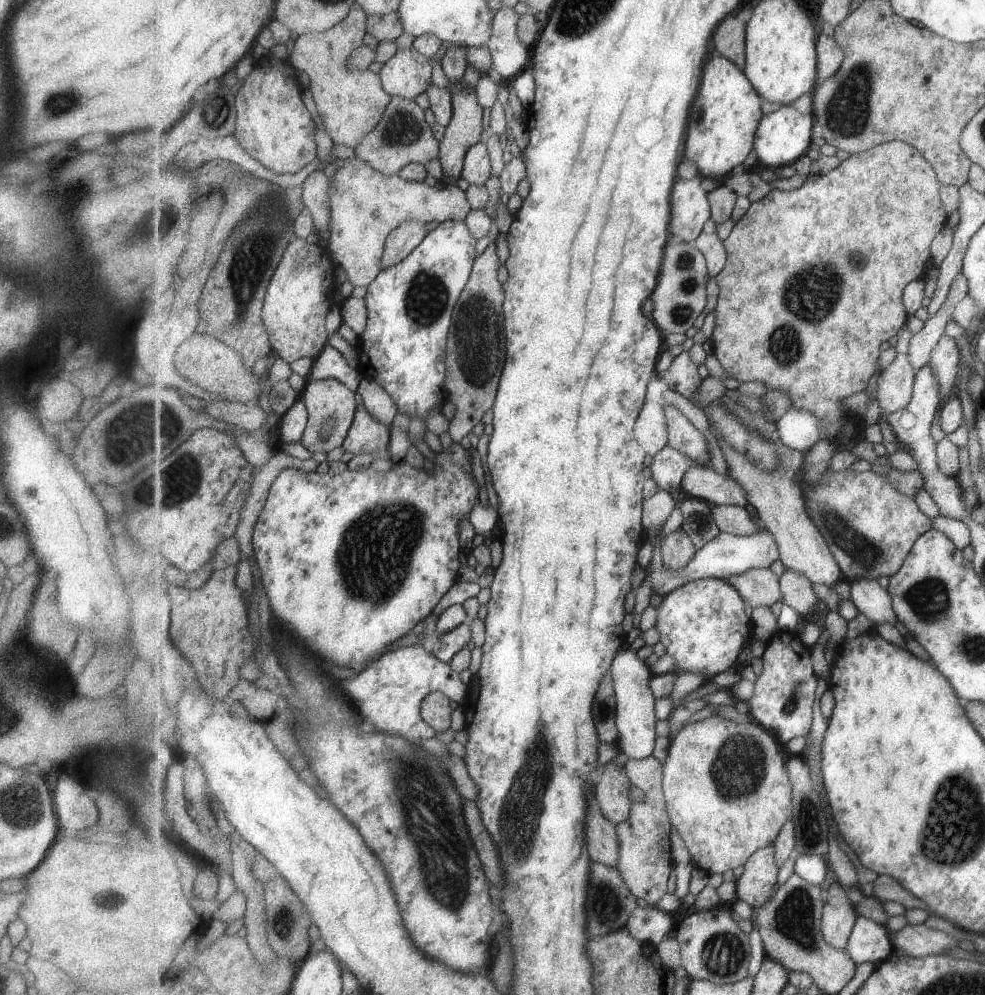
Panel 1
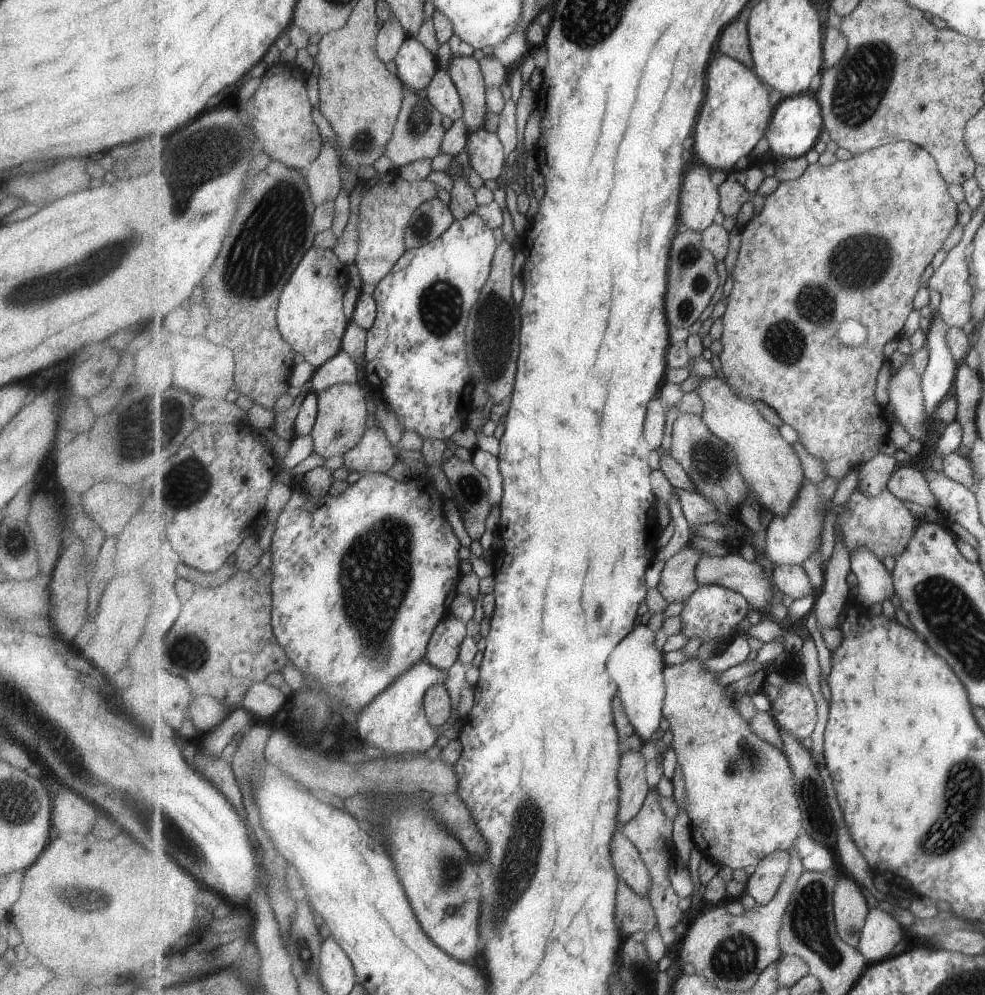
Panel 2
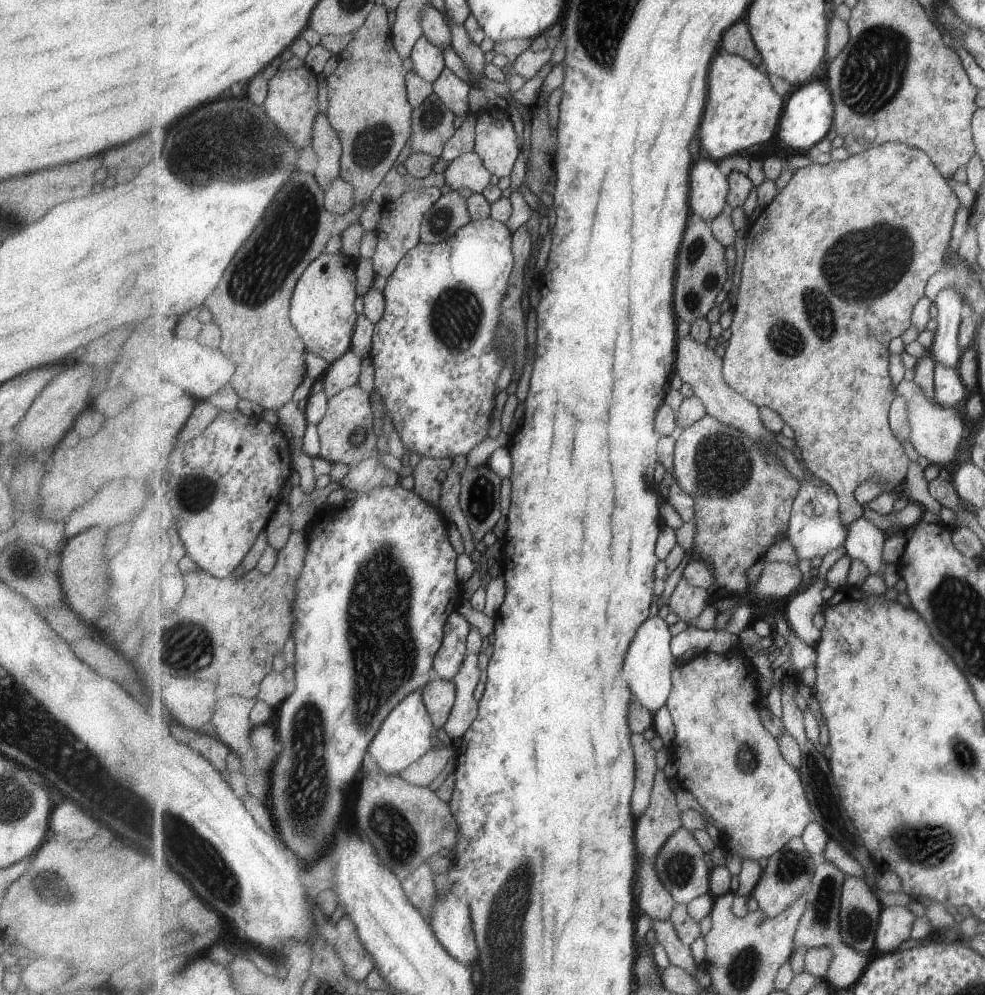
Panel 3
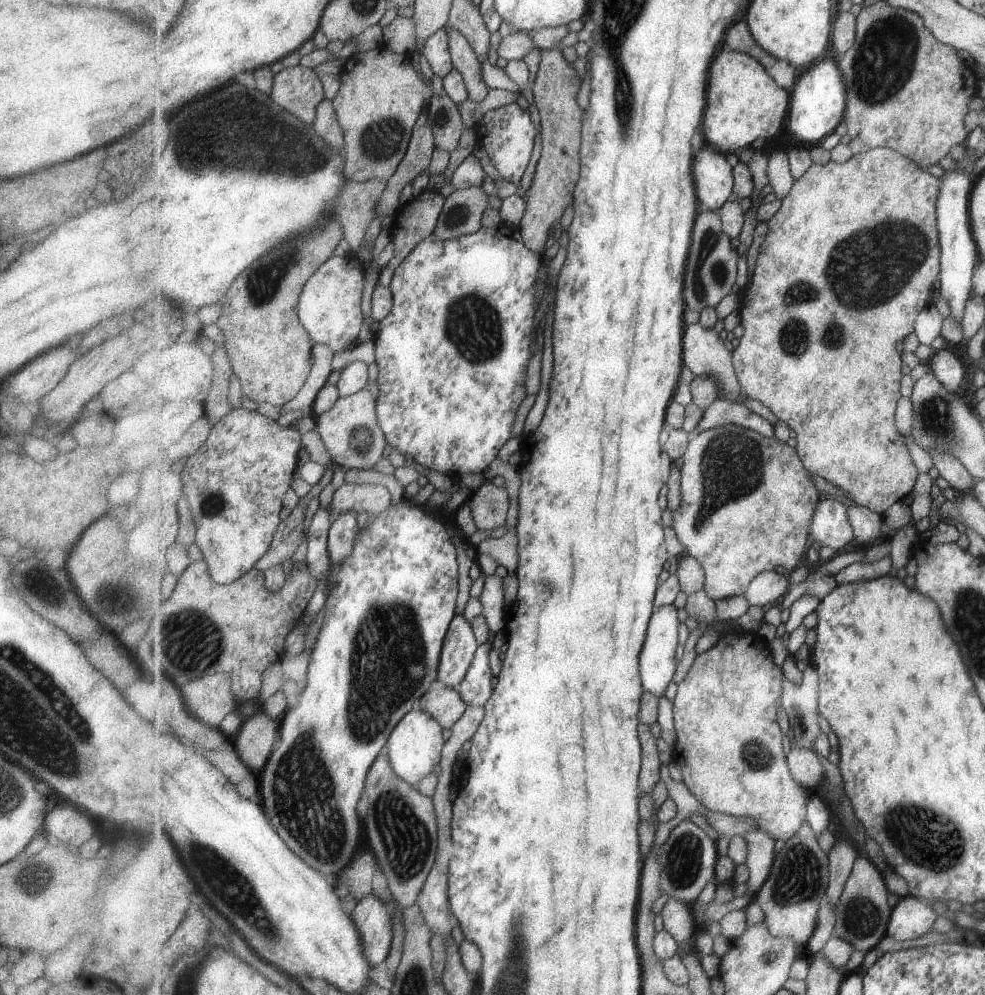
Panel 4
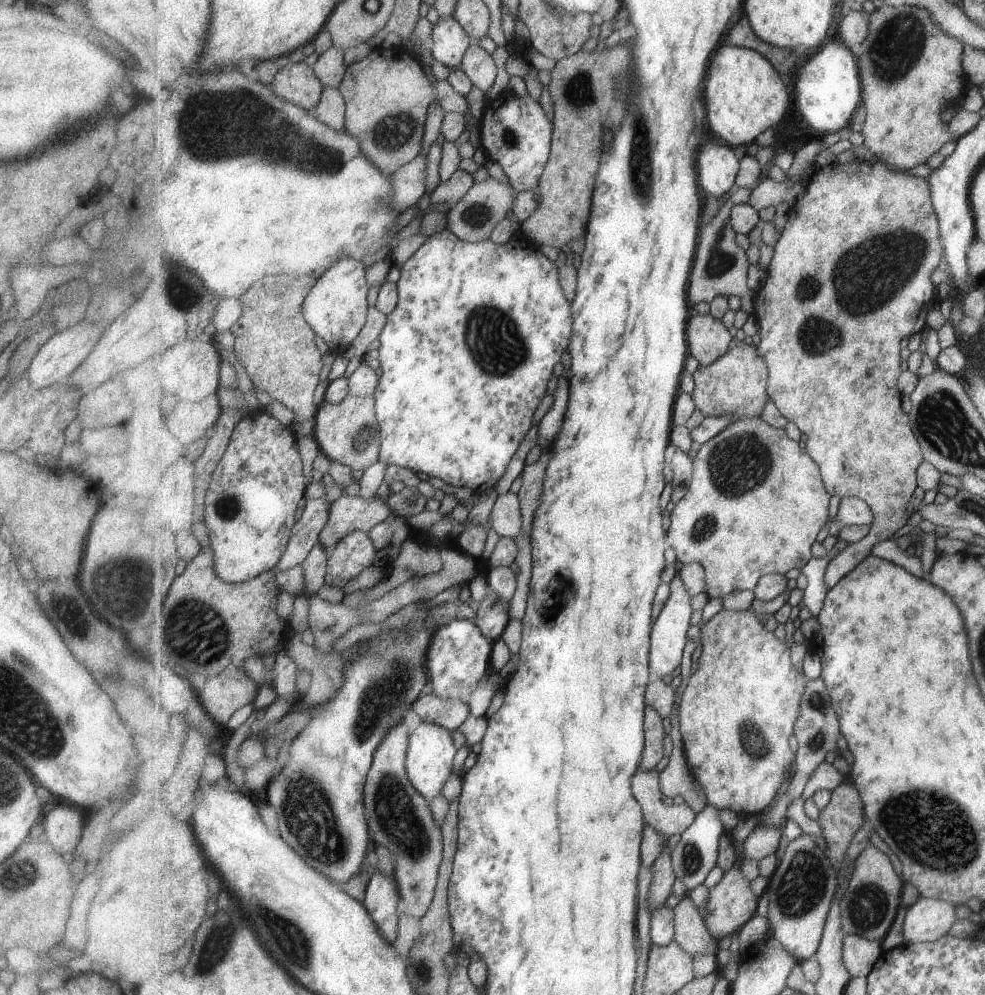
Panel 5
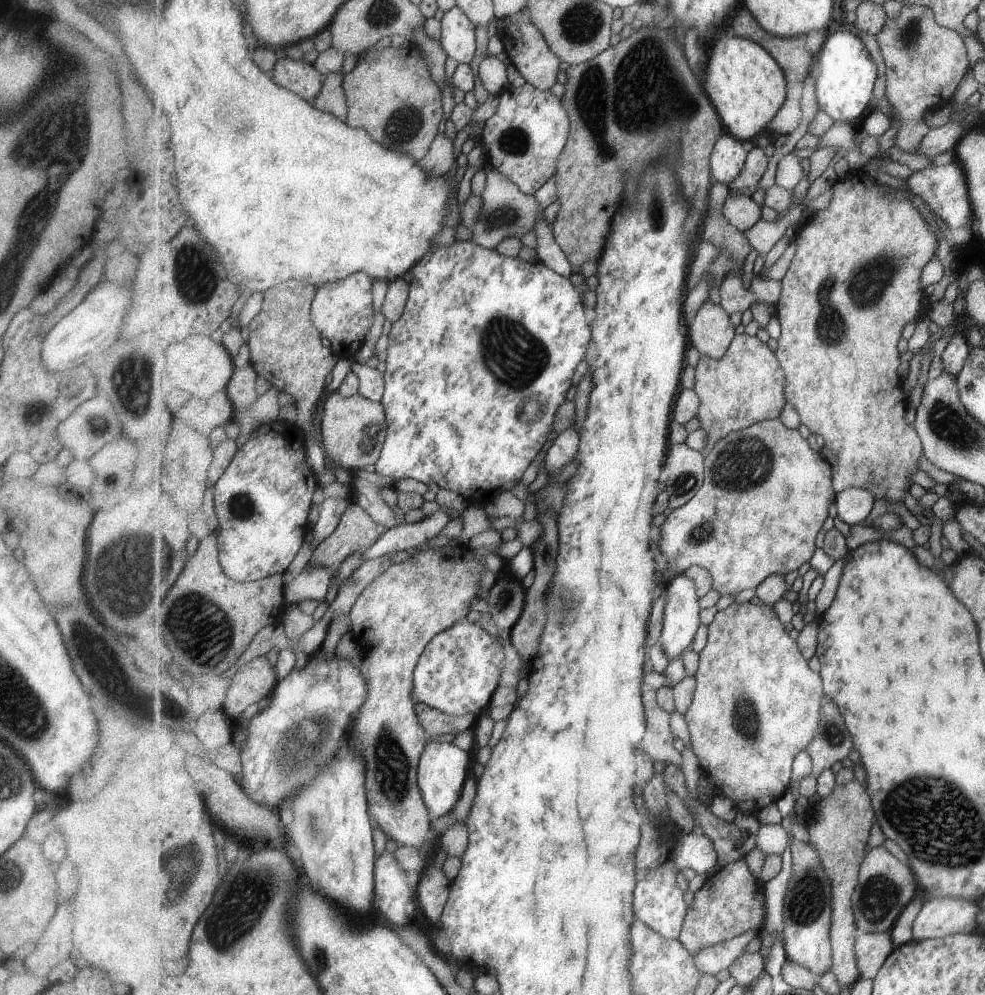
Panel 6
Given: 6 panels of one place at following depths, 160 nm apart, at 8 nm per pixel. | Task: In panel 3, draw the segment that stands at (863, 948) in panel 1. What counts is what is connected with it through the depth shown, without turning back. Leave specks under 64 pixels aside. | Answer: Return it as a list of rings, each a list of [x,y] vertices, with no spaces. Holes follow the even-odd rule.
[[[901,905],[883,908],[876,932],[876,955],[892,953],[911,938],[911,930],[917,916]]]

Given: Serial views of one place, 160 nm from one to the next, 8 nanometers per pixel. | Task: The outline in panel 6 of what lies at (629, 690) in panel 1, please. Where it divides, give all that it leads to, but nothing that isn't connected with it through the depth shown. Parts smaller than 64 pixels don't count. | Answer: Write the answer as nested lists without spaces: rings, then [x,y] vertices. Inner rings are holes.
[[[686,574],[666,583],[667,597],[664,629],[660,638],[669,658],[674,659],[690,649],[701,628],[701,606],[695,581]]]

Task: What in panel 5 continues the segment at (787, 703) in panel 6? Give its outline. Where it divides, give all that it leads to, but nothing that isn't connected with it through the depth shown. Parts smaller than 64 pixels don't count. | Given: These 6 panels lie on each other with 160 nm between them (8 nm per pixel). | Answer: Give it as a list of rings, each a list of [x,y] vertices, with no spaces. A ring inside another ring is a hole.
[[[722,608],[714,617],[701,626],[701,643],[703,651],[699,659],[698,668],[692,674],[688,686],[685,692],[683,692],[681,708],[679,708],[679,728],[682,730],[688,765],[695,778],[705,787],[708,804],[715,805],[718,809],[731,809],[743,817],[765,812],[766,808],[774,802],[778,792],[786,785],[795,771],[796,753],[791,750],[789,738],[793,735],[795,736],[797,720],[802,713],[800,704],[810,679],[792,663],[792,647],[787,646],[785,639],[779,640],[775,636],[774,631],[765,630],[761,620],[757,618],[757,613],[752,609],[739,612],[733,609]]]

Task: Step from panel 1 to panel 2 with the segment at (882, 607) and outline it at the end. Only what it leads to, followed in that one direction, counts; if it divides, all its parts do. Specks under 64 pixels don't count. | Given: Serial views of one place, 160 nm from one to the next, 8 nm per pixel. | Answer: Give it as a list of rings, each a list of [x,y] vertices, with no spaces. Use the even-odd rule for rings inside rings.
[[[868,546],[852,552],[852,572],[858,576],[859,592],[855,599],[865,608],[896,594],[893,573]]]

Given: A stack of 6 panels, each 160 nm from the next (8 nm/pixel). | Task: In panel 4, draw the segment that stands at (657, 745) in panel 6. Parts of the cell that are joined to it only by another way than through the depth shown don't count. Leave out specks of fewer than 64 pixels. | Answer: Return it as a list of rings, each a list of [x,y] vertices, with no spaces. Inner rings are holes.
[[[641,724],[641,742],[643,748],[642,769],[640,772],[640,788],[642,796],[654,791],[659,780],[659,770],[661,770],[661,760],[659,760],[659,748],[657,748],[657,738],[651,734],[650,724]]]

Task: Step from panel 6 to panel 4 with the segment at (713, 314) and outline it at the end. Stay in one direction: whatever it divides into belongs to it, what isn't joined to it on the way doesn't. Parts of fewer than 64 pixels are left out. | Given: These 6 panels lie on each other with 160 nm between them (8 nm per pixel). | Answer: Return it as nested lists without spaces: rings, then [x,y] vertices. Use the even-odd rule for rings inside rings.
[[[700,322],[687,326],[684,334],[684,364],[697,375],[717,377],[722,384],[721,399],[738,403],[746,400],[742,396],[732,352],[727,350],[719,332],[705,328]]]

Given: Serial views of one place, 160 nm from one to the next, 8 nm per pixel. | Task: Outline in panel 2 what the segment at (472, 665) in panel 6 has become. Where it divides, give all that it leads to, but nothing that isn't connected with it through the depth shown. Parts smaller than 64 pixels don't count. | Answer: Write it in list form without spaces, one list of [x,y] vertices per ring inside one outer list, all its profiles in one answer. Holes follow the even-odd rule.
[[[447,614],[433,633],[425,660],[442,671],[449,672],[460,658],[460,648],[467,635],[467,623],[453,614]]]

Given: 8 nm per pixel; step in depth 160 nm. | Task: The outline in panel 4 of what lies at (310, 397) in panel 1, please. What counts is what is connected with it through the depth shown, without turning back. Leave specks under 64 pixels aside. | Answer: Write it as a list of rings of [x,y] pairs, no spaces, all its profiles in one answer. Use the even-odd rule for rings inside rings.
[[[365,387],[357,394],[339,397],[337,404],[331,410],[316,417],[317,430],[323,438],[329,454],[337,465],[346,469],[373,468],[384,456],[384,452],[389,449],[385,434],[379,426],[377,410],[375,410],[375,396],[371,394],[369,387]]]

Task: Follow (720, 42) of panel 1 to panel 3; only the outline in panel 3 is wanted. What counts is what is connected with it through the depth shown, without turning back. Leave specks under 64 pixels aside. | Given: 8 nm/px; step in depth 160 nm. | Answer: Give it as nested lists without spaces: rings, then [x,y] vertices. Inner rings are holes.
[[[739,20],[733,28],[729,28],[729,32],[725,32],[723,48],[729,54],[745,57],[757,67],[764,64],[764,56],[759,52],[749,22],[745,20]]]

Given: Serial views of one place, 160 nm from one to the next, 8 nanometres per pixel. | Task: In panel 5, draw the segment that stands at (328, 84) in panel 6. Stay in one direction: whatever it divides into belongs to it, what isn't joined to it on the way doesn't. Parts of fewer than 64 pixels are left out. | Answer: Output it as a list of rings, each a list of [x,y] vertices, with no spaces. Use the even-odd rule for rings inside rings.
[[[324,87],[324,94],[314,113],[320,121],[341,131],[346,128],[346,98],[340,87]]]

